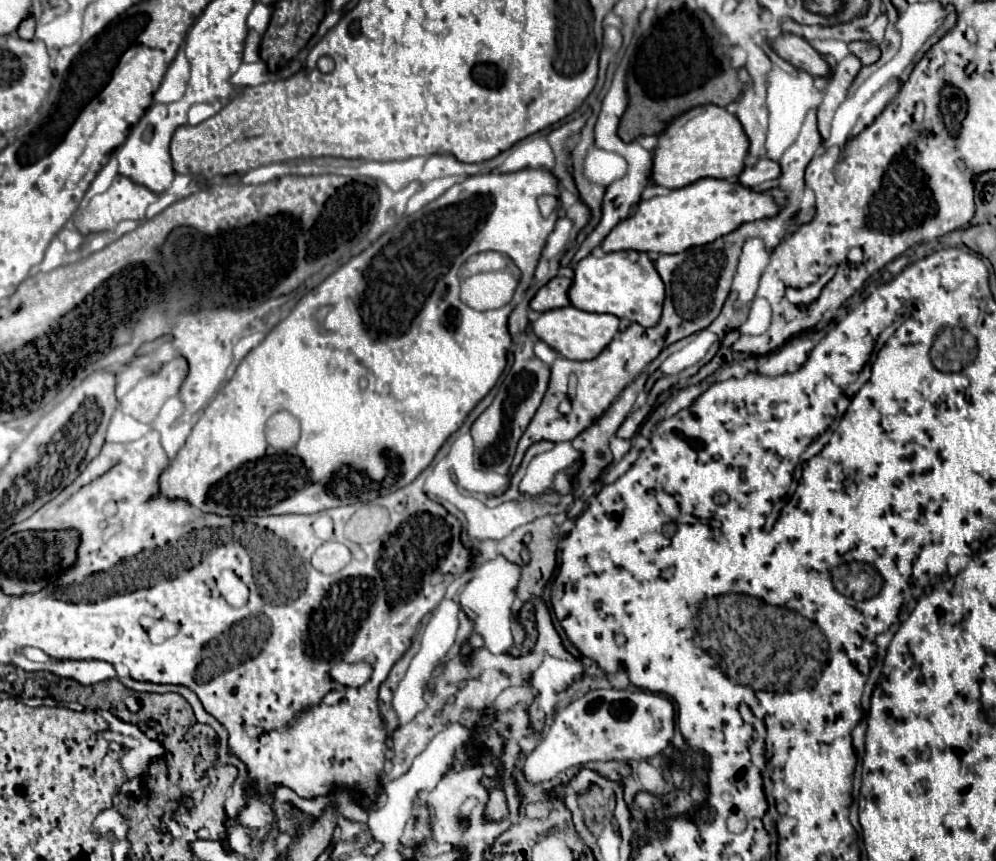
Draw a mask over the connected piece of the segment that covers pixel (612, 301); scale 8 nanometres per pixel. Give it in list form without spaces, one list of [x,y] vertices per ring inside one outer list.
[[[625,250],[609,252],[599,258],[587,256],[575,266],[575,276],[569,286],[569,302],[585,312],[603,312],[617,318],[627,318],[641,326],[655,326],[661,318],[665,298],[663,282],[645,252]]]

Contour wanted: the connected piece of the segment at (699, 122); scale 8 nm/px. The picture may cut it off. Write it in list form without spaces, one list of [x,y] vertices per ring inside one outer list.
[[[713,104],[691,108],[671,120],[659,136],[641,136],[637,140],[647,150],[655,149],[649,182],[669,190],[689,186],[701,178],[737,180],[749,148],[737,116]]]

